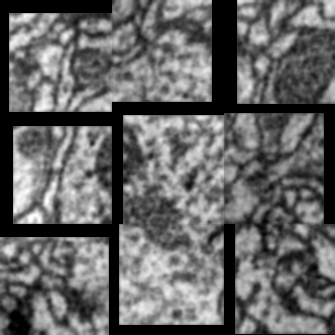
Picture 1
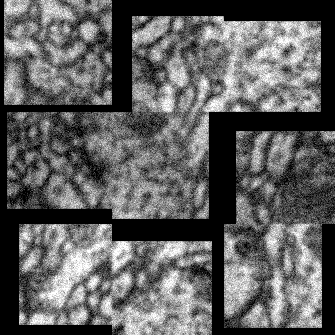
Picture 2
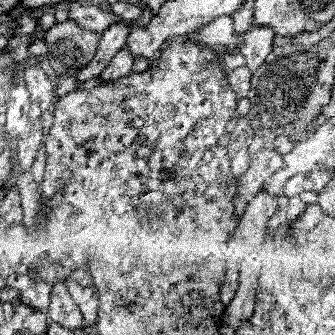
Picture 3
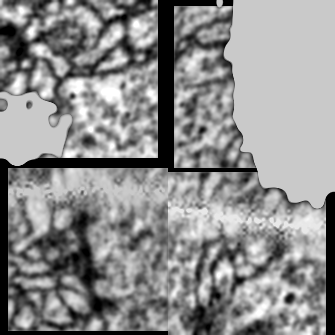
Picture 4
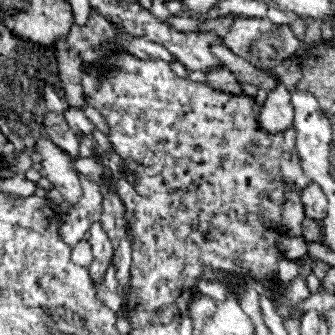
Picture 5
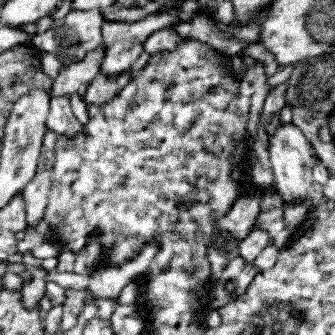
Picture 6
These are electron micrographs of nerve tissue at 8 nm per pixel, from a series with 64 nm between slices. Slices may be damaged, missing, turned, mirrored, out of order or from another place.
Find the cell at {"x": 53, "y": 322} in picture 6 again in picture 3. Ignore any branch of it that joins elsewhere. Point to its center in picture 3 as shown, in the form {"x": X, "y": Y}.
{"x": 56, "y": 334}

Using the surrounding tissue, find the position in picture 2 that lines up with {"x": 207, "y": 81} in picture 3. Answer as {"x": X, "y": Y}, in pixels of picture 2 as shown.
{"x": 206, "y": 303}

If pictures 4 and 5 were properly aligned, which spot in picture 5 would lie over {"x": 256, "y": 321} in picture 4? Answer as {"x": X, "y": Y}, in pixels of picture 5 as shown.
{"x": 67, "y": 311}

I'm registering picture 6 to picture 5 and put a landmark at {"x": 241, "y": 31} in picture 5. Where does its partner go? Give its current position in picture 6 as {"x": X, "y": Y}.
{"x": 91, "y": 24}

